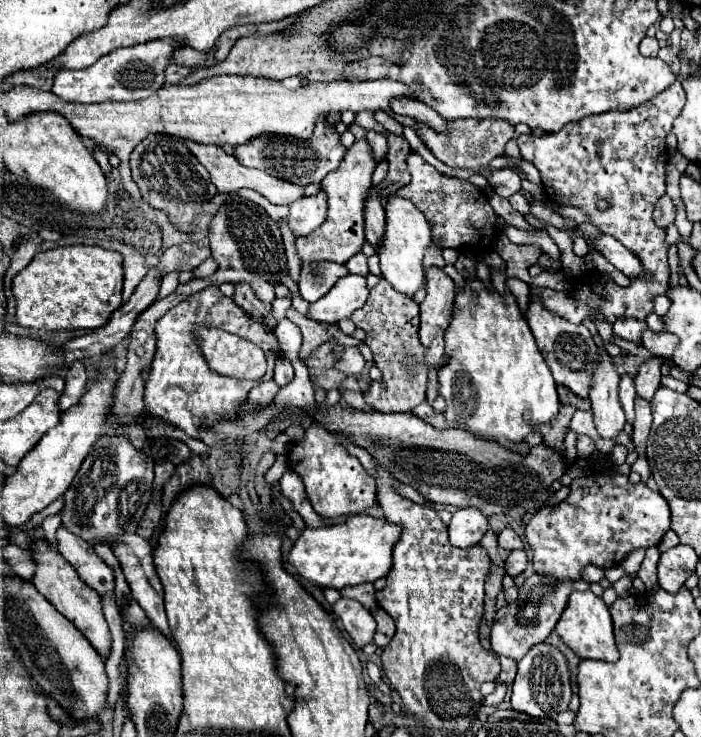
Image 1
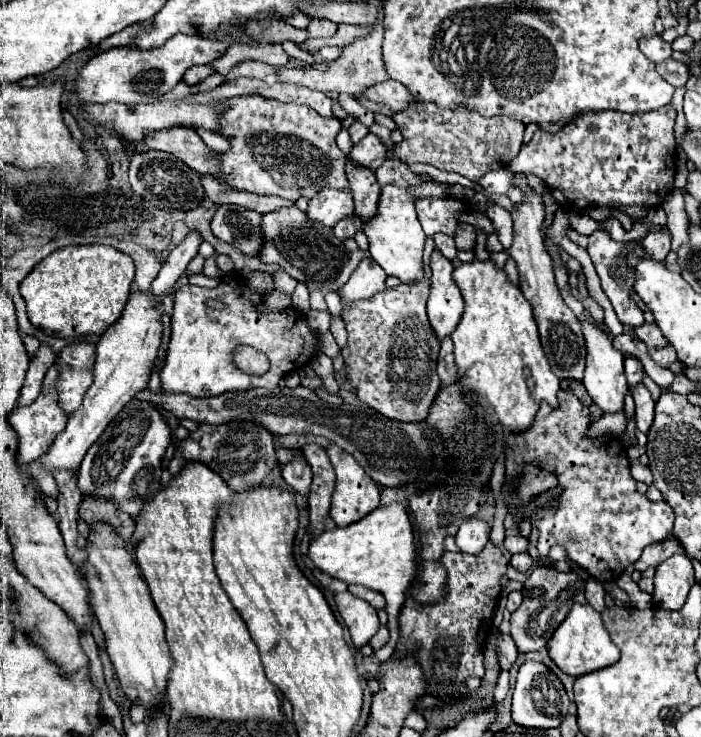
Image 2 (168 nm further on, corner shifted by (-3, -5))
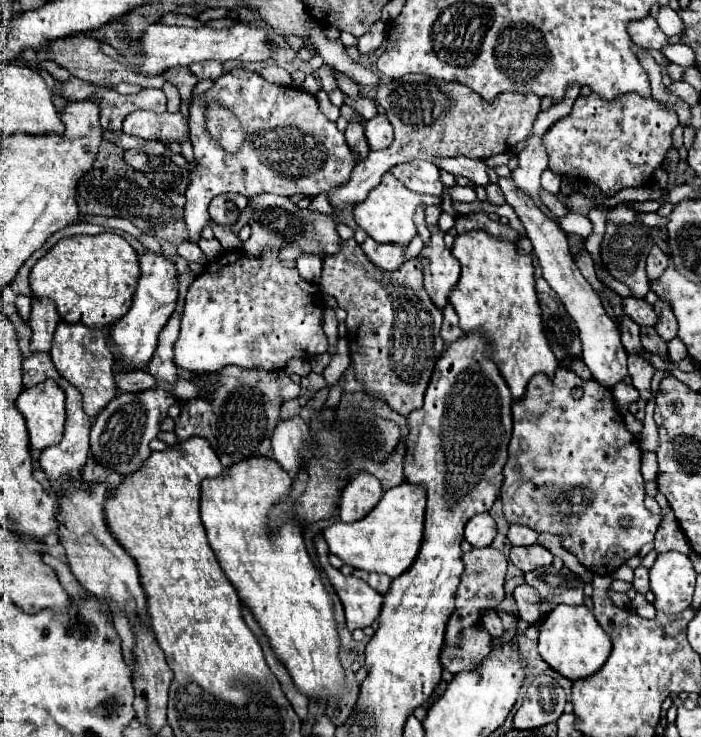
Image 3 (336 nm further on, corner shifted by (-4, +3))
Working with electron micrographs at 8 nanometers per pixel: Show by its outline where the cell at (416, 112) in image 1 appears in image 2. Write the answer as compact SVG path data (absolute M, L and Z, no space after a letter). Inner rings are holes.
M386 80L386 82L378 82L378 86L370 86L370 92L366 92L366 98L374 100L374 102L382 102L386 104L392 112L402 110L404 106L410 106L410 92L394 80Z

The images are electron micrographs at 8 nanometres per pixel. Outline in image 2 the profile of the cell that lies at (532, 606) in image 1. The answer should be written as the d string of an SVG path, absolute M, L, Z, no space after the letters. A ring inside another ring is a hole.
M536 566L532 570L530 578L524 582L524 590L522 590L524 602L512 614L512 620L510 620L510 624L512 624L510 634L520 652L532 652L532 650L538 650L548 644L550 636L562 624L568 610L572 608L578 588L584 588L584 580L574 572L564 574L564 572L556 572L550 566Z

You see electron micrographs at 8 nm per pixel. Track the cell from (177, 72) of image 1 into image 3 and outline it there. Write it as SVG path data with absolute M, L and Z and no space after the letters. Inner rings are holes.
M215 60L205 62L205 64L191 64L189 70L197 76L199 82L201 80L217 80L217 78L221 78L225 74L223 64L221 62L215 62Z

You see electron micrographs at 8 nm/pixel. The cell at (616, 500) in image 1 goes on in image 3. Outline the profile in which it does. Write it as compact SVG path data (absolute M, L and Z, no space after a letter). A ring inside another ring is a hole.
M557 368L553 380L545 378L543 374L537 374L535 378L531 378L531 382L527 384L527 394L523 396L523 402L515 402L513 404L513 436L511 436L511 442L509 442L509 460L503 468L503 486L501 486L501 500L503 500L503 514L507 518L509 524L523 524L523 526L529 526L533 528L535 532L549 532L549 534L561 534L563 536L563 548L569 550L571 554L575 554L579 558L579 562L599 574L599 576L611 576L621 564L625 564L631 556L635 556L641 546L645 544L651 544L655 540L655 532L657 528L661 526L661 514L651 514L645 504L643 504L643 498L645 498L645 488L643 488L643 476L641 476L641 450L639 450L639 442L633 438L633 434L627 430L625 422L623 422L623 416L617 412L615 404L613 404L613 394L611 390L599 386L595 380L589 380L589 382L583 382L573 370L565 370L565 368ZM575 386L581 386L583 388L583 396L581 398L575 398L573 396L573 388ZM621 518L629 518L631 520L631 526L621 526L619 520Z

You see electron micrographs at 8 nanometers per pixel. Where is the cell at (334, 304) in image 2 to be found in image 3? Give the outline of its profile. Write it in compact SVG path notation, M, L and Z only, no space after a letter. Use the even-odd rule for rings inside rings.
M311 254L301 255L296 260L296 268L299 275L306 281L318 283L322 272L322 260L318 256Z

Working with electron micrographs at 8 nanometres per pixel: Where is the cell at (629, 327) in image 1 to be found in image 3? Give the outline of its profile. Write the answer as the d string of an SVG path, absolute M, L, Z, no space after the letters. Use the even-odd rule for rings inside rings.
M619 204L613 210L609 210L607 224L605 224L605 236L601 242L601 260L605 262L609 274L615 280L629 286L633 298L645 298L645 294L649 292L649 278L645 274L645 258L651 246L653 246L651 228L647 228L635 218L633 208L629 208L627 204Z

